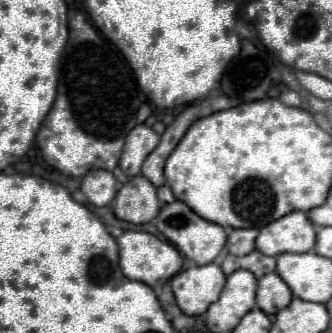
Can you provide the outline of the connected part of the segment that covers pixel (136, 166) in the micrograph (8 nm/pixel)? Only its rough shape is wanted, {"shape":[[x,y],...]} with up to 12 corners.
{"shape":[[136,125],[126,135],[122,171],[138,175],[160,141],[152,127]]}

